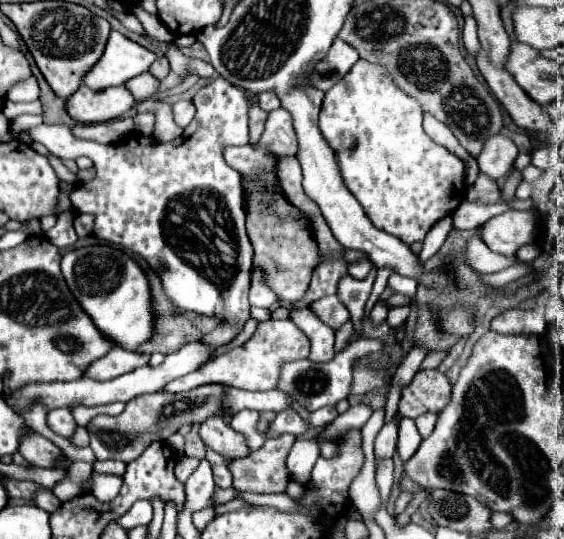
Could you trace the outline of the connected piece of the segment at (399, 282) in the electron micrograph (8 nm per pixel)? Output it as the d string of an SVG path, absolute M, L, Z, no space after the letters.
M393 273L393 275L389 277L389 285L393 287L395 293L403 293L403 295L409 295L409 297L413 297L415 291L417 291L415 281L411 281L409 277L399 277L397 273Z

